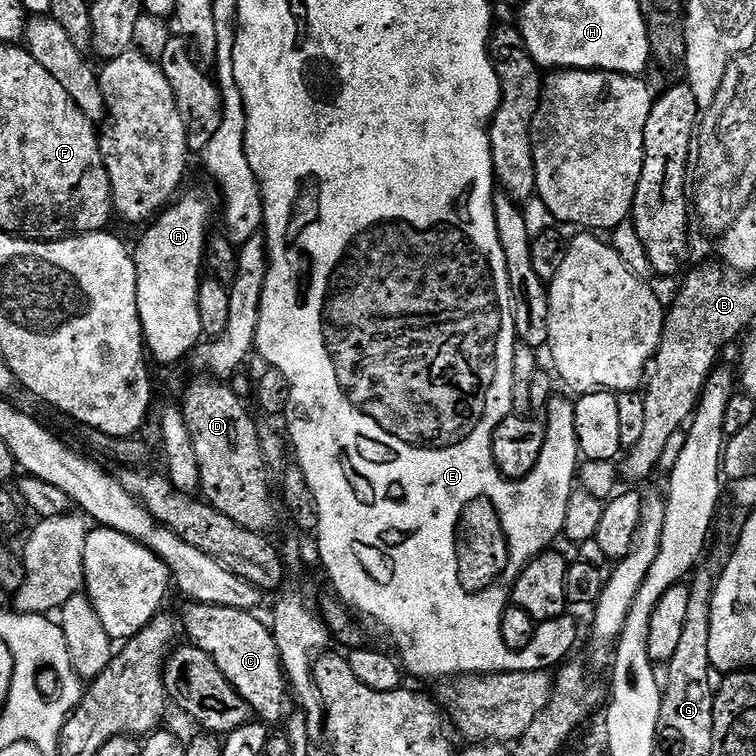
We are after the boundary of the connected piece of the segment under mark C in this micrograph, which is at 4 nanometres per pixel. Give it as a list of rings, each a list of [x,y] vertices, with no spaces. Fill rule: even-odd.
[[[189,603],[187,607],[184,620],[182,616],[182,628],[188,631],[192,639],[189,641],[214,658],[218,670],[226,674],[226,682],[242,694],[249,709],[264,724],[283,725],[294,711],[294,697],[288,687],[288,677],[280,667],[278,646],[272,637],[271,627],[265,621],[263,624],[252,612],[209,604]]]

